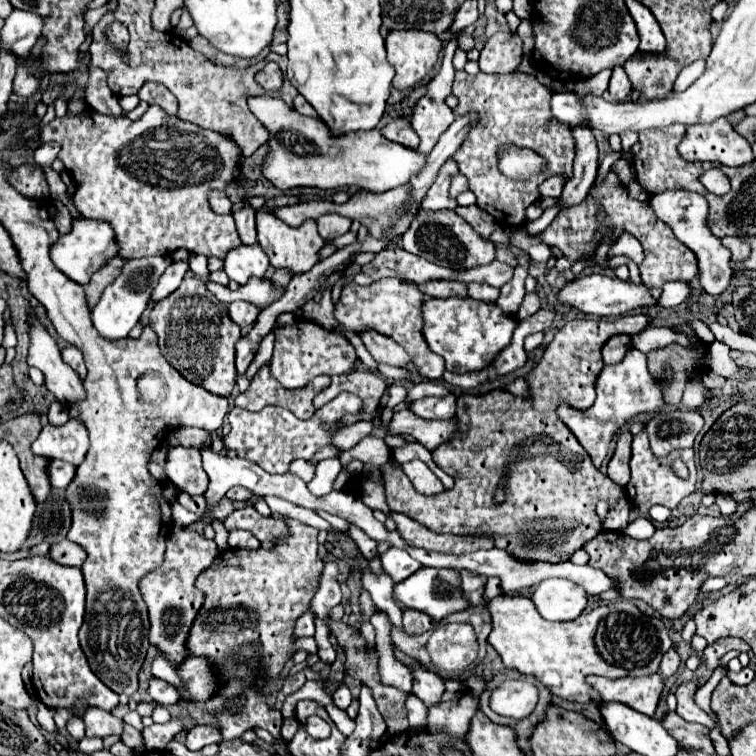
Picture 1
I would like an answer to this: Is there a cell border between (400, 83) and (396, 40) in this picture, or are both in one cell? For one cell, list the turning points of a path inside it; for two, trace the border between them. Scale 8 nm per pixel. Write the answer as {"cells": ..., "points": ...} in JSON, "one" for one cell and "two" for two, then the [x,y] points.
{"cells":"one","points":[[411,70]]}

